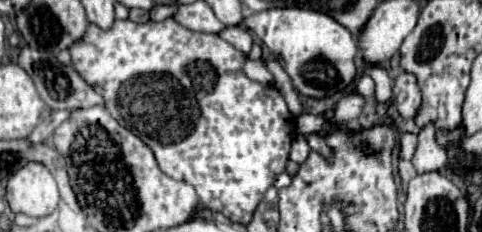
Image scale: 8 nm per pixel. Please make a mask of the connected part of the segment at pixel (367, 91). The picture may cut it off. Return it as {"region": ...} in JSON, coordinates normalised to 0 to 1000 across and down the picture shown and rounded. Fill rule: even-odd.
{"region":[[[755,323],[747,349],[743,349],[743,366],[739,366],[739,392],[755,418],[755,427],[776,427],[776,349],[763,332],[763,323]]]}

